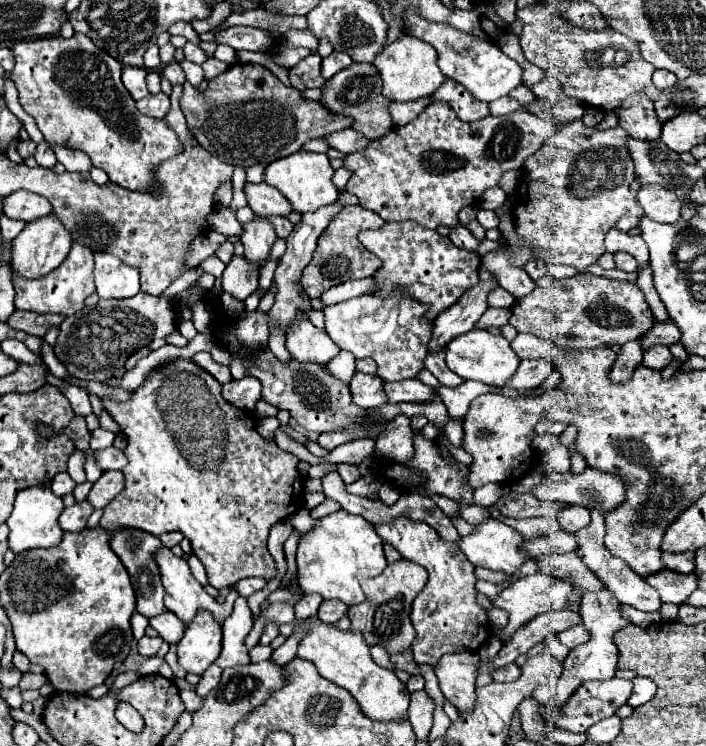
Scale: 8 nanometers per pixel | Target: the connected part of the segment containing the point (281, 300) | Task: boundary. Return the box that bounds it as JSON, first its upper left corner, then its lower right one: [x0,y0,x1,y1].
[268,202,342,332]

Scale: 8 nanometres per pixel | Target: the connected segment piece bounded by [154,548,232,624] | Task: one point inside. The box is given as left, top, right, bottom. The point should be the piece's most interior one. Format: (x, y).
(184, 596)

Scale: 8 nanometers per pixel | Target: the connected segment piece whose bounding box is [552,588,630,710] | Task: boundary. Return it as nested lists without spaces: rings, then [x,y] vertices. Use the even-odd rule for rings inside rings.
[[[604,588],[602,592],[584,592],[580,600],[580,614],[584,618],[584,626],[590,632],[590,640],[586,644],[576,646],[576,650],[570,650],[570,654],[564,660],[564,672],[556,682],[556,694],[552,700],[552,706],[560,710],[566,700],[574,694],[578,686],[586,680],[608,680],[616,672],[616,660],[618,660],[618,648],[614,644],[614,634],[616,630],[622,630],[624,626],[630,624],[630,620],[622,614],[620,602],[612,598],[612,592]]]

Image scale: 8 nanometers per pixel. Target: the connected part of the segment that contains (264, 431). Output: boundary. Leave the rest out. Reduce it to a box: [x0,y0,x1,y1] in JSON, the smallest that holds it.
[256,417,280,439]

